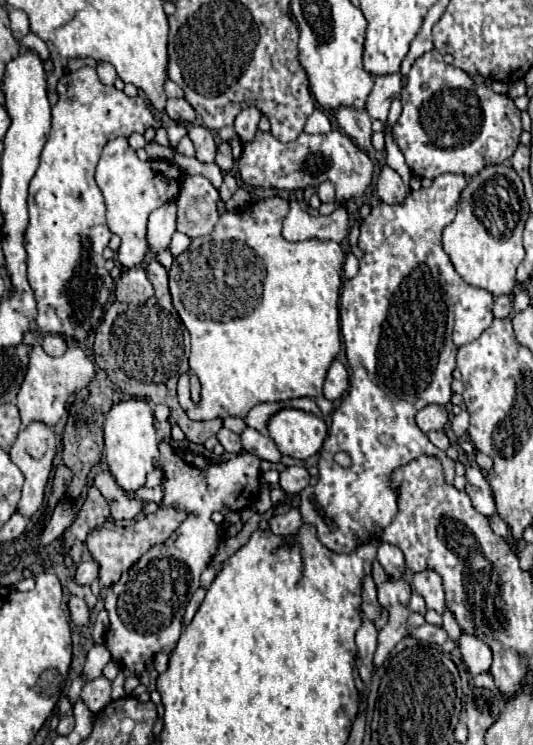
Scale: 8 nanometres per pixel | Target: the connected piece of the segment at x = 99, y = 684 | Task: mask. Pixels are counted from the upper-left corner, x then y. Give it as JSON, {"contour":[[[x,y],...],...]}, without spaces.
{"contour":[[[98,677],[94,681],[88,681],[82,687],[82,695],[80,699],[88,705],[88,709],[92,713],[102,711],[112,699],[110,699],[110,681],[106,677]]]}

